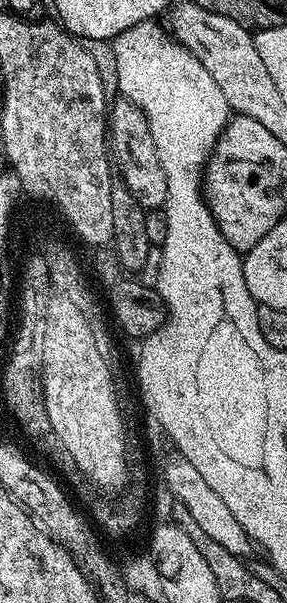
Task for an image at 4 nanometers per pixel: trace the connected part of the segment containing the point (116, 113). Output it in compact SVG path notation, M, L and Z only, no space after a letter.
M117 98L107 112L107 132L112 163L119 173L120 183L131 190L135 202L146 210L161 210L167 198L167 174L159 166L159 154L155 154L155 142L151 142L151 130L145 112L130 100Z

